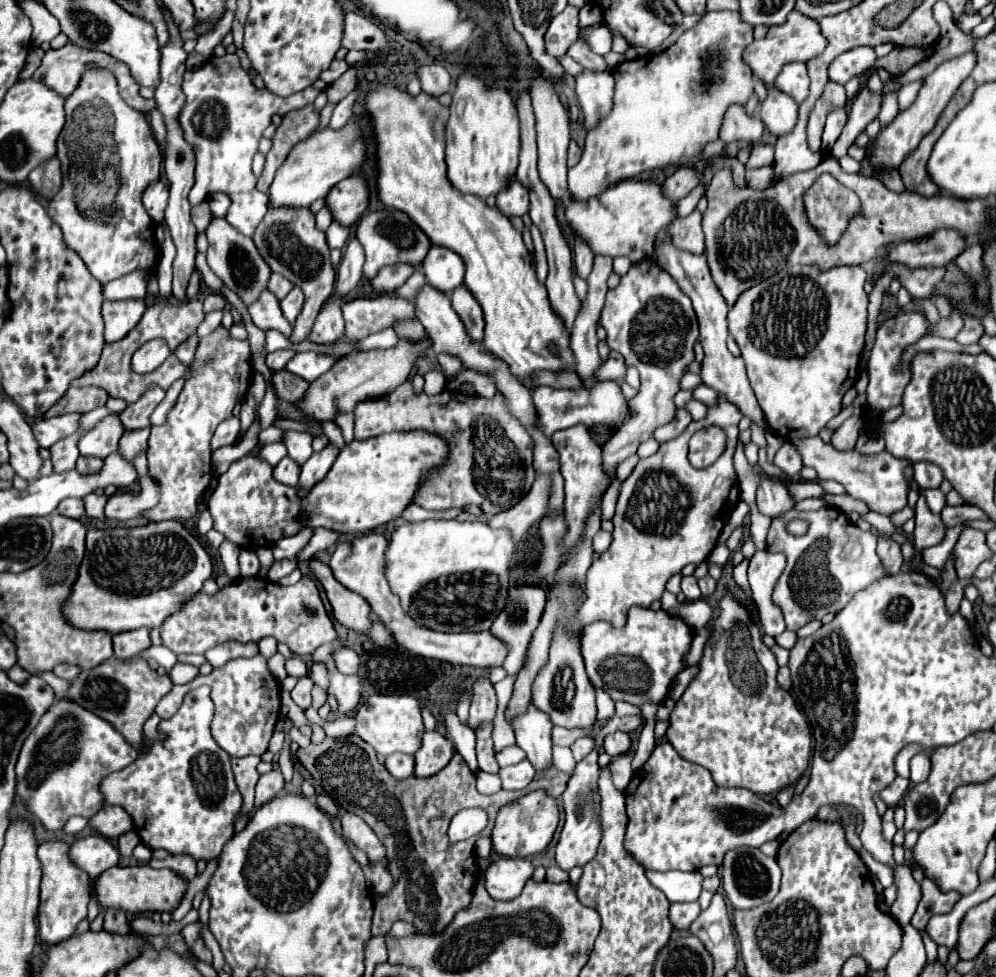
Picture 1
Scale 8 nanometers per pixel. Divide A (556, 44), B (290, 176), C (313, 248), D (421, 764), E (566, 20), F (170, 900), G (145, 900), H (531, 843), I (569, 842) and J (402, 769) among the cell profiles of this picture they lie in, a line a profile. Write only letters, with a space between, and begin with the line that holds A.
A E
B
C
D
F G
H
I
J

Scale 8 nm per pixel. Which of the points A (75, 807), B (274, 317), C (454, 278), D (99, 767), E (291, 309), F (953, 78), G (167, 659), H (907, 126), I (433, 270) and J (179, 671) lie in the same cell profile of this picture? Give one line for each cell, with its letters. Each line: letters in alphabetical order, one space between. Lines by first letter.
A D
B
C I
E
F H
G
J

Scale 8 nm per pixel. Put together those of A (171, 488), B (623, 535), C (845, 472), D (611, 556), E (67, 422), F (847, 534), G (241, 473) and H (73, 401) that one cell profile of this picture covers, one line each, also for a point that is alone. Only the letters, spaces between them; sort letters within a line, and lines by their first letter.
A
B D
C
E
F
G
H

